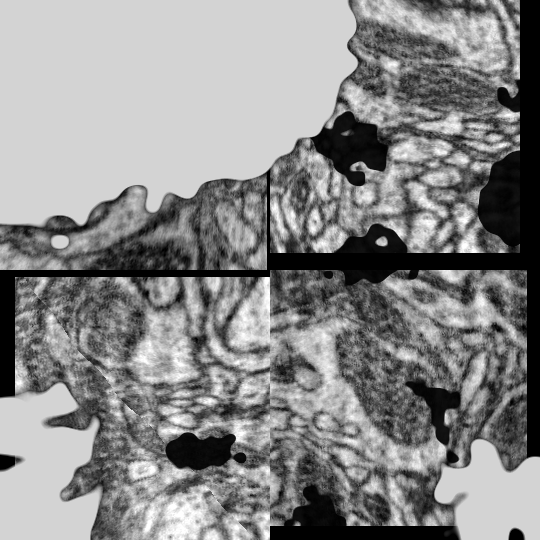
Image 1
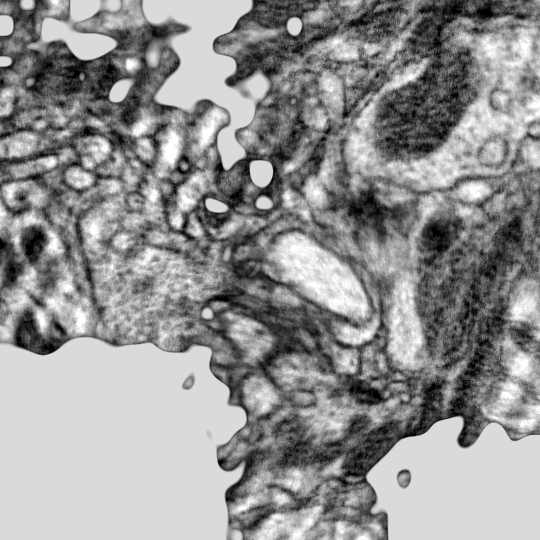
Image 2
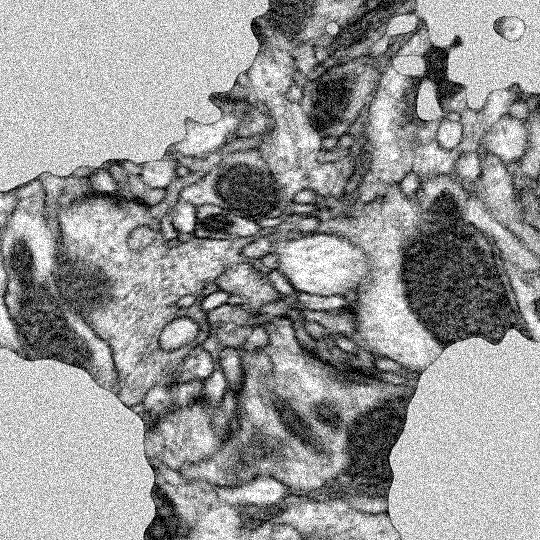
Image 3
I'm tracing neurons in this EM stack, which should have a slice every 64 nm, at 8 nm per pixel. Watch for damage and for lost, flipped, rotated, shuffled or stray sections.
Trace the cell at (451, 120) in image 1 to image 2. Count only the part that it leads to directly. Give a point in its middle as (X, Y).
(102, 126)

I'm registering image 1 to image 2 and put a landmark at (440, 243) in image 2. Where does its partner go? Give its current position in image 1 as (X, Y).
(371, 505)

